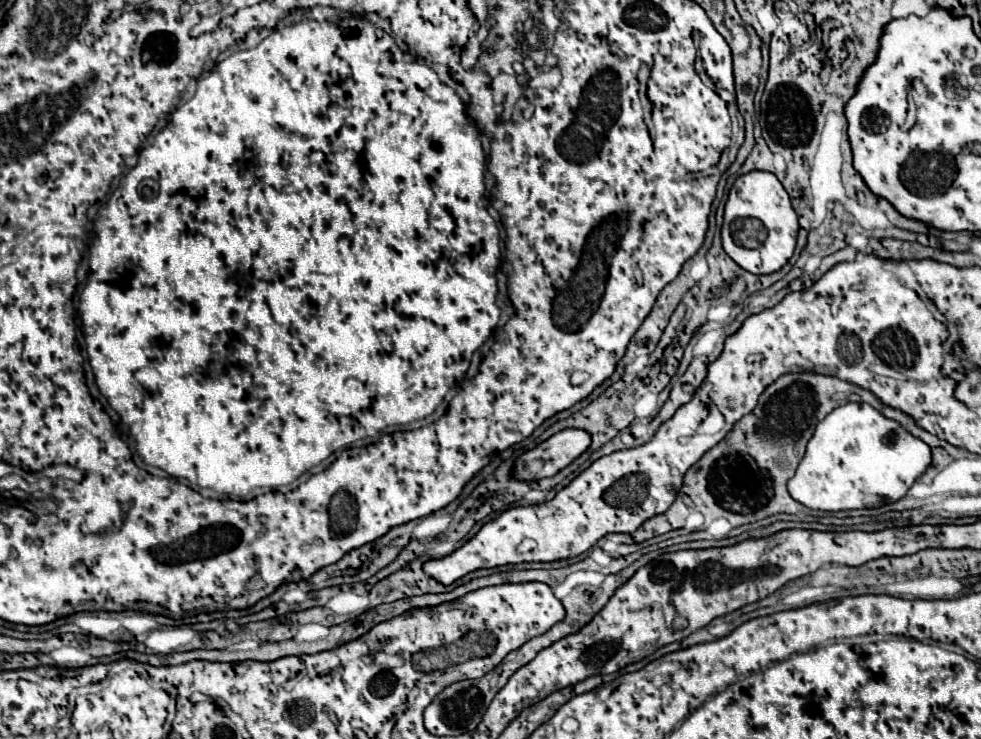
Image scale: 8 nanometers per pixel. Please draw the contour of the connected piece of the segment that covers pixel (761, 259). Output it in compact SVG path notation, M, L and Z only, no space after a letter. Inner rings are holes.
M753 170L735 180L725 204L721 242L723 250L743 270L751 274L771 274L779 270L793 256L797 230L799 230L797 214L791 206L789 194L785 192L783 184L777 180L775 174ZM743 218L755 218L755 220L743 220Z

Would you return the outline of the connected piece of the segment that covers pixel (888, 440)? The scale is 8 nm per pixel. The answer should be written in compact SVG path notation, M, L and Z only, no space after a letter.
M849 402L817 424L787 488L797 502L815 510L875 508L903 498L929 464L931 450L925 442L905 432L895 420L881 416L869 404Z

